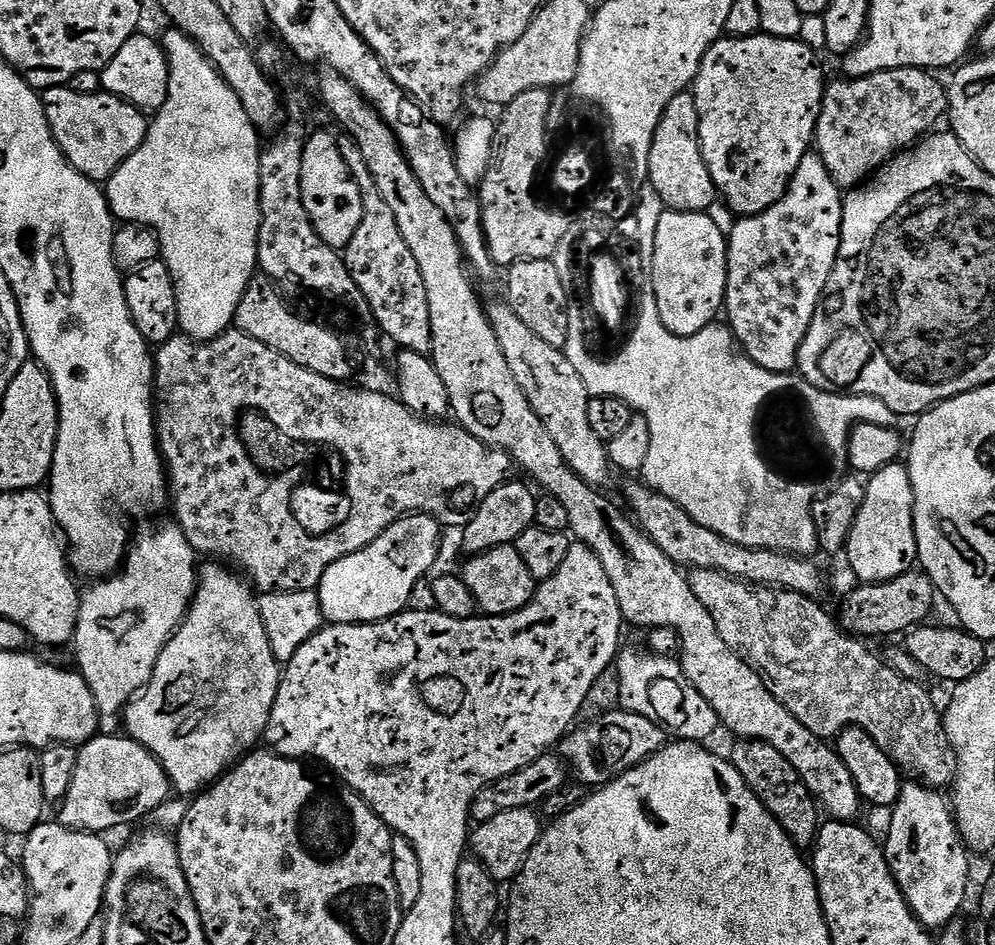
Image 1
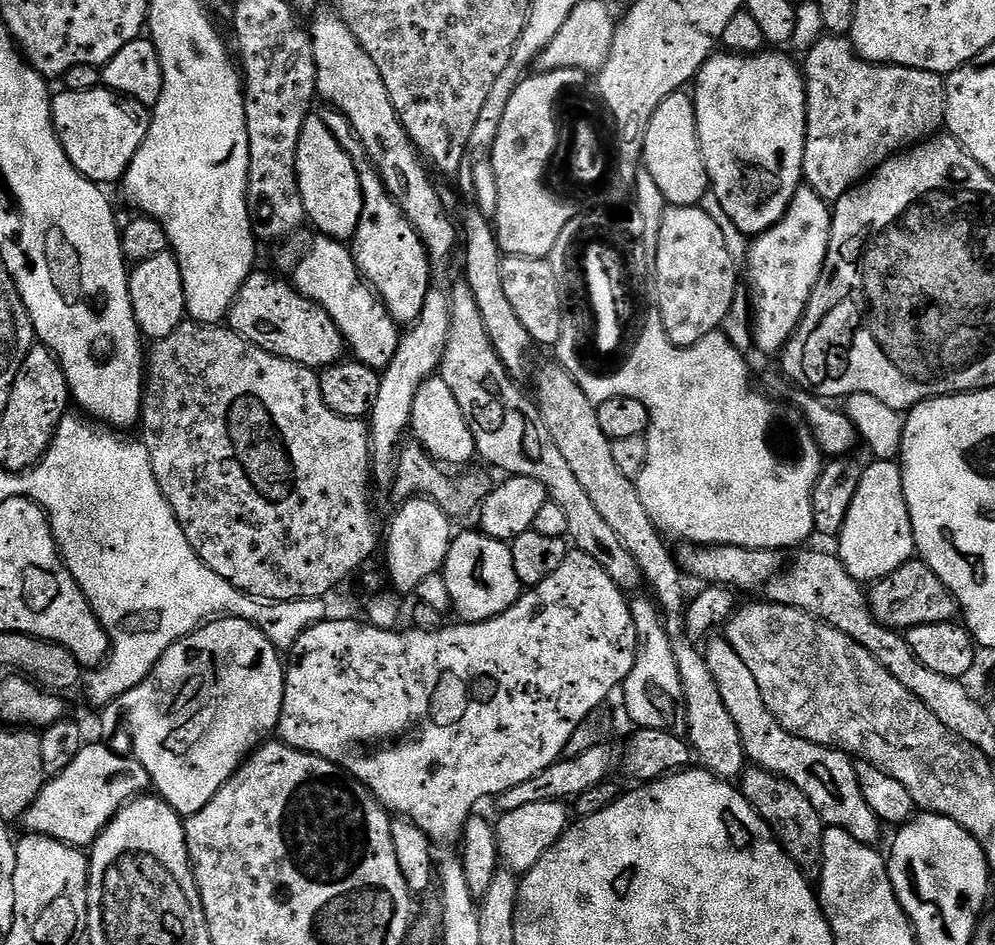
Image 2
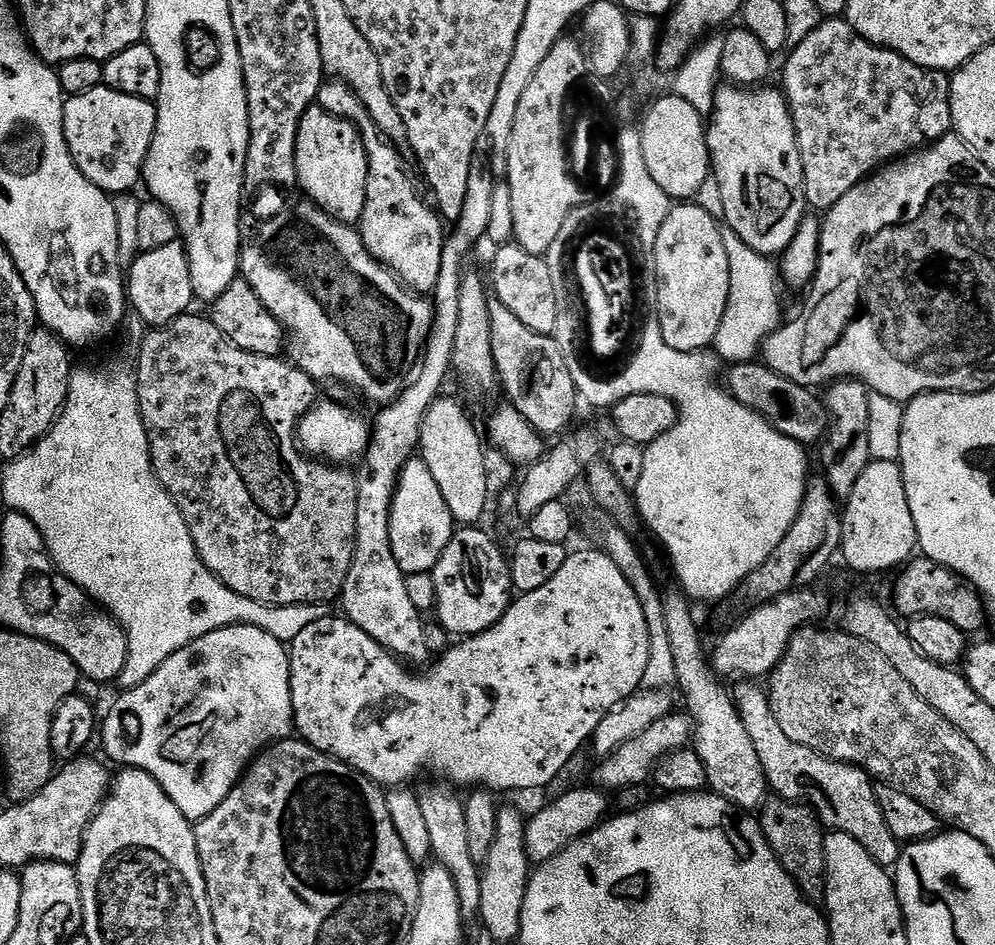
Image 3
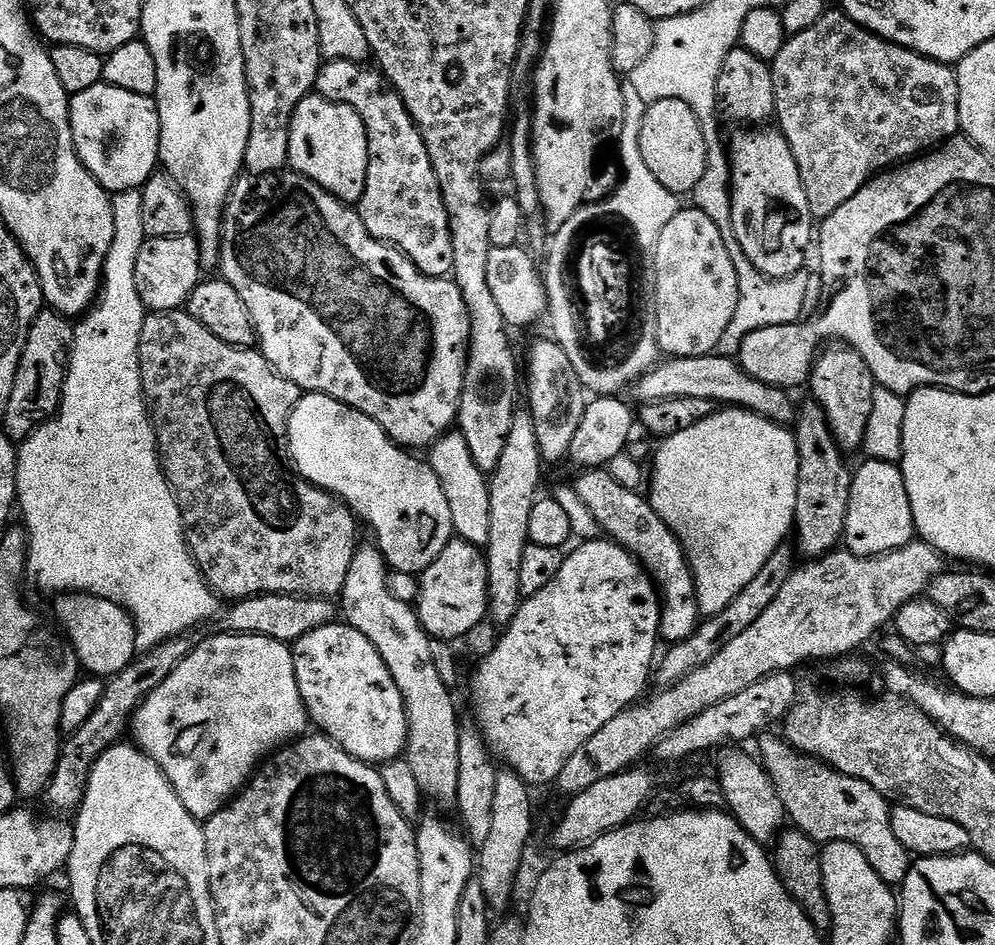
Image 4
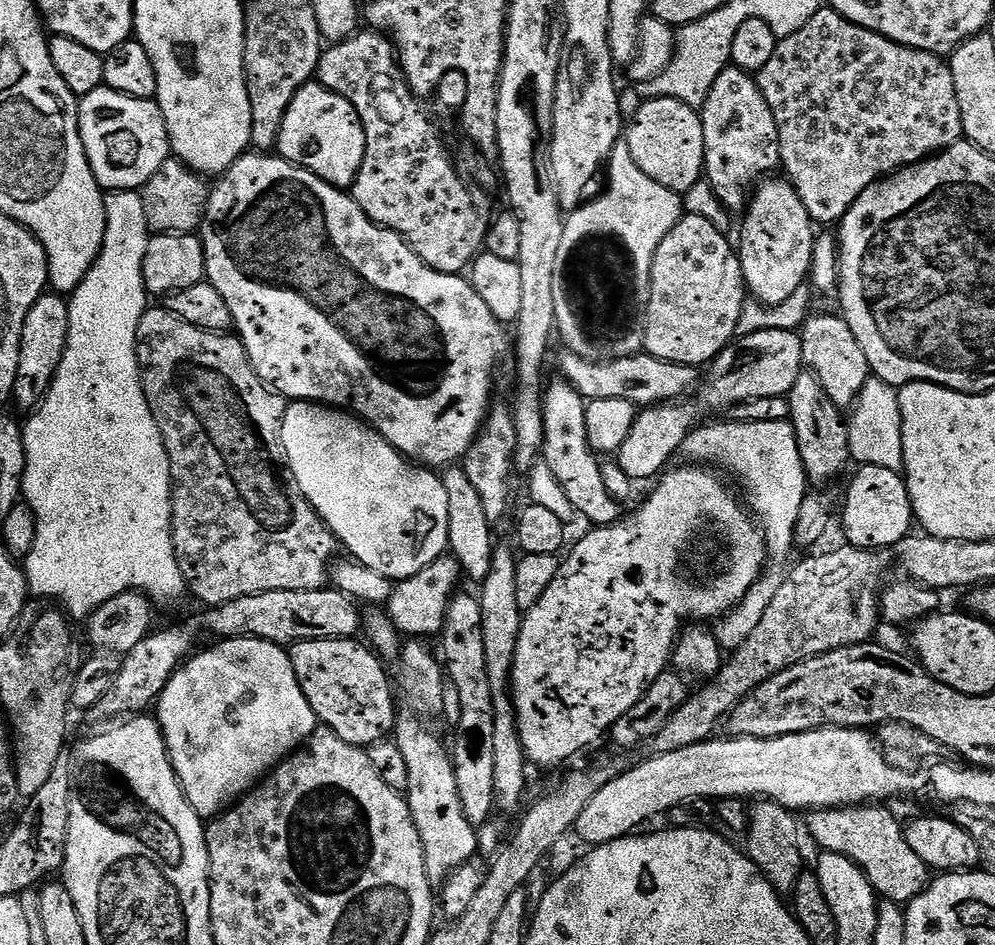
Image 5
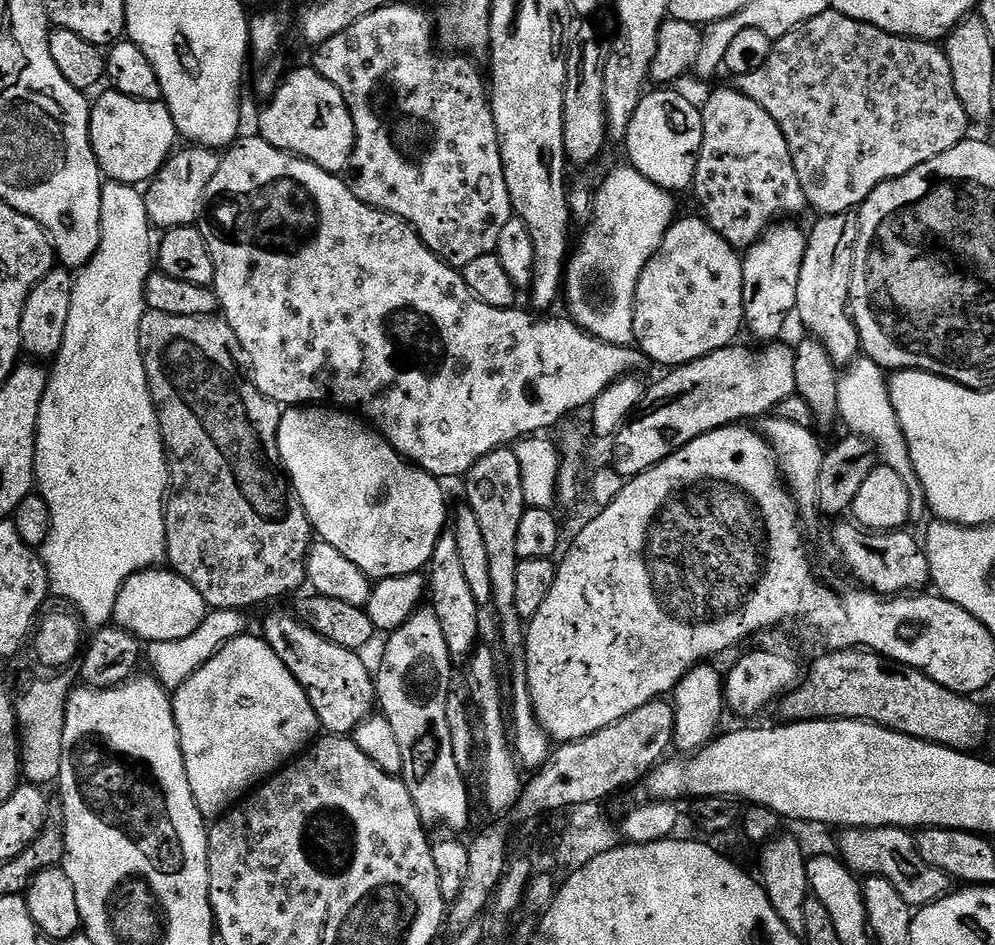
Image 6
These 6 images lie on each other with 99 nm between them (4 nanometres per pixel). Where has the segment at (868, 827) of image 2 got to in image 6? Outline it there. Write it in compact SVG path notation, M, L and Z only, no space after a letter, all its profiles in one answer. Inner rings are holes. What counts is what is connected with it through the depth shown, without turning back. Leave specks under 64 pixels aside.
M846 828L838 836L838 856L861 877L881 876L902 894L907 904L923 906L941 900L953 891L954 884L942 870L934 870L918 854L911 831L903 828Z

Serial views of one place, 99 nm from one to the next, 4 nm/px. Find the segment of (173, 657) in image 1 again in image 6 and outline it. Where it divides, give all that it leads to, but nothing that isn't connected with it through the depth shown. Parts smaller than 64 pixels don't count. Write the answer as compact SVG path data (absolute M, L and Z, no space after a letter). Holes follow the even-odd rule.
M259 635L236 636L230 643L224 645L219 652L214 654L214 658L210 658L210 662L202 665L183 686L175 689L172 696L172 709L180 735L186 774L190 778L190 790L194 794L194 802L198 806L198 810L204 815L205 821L208 822L219 820L225 812L237 807L249 790L263 784L269 776L275 776L285 764L297 759L317 739L318 733L321 731L320 720L316 717L315 710L310 706L302 686L296 681L294 674L290 674L290 670L282 662L282 658L278 658L278 654L274 654L271 646Z

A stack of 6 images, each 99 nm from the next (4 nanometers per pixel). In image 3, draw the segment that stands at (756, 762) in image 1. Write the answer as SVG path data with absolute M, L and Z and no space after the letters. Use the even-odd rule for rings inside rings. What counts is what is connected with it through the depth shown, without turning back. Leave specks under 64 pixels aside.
M768 798L759 809L758 819L770 850L774 850L776 860L782 862L786 874L796 880L800 893L813 902L823 901L824 881L828 875L824 853L826 832L815 812L807 804L794 800Z

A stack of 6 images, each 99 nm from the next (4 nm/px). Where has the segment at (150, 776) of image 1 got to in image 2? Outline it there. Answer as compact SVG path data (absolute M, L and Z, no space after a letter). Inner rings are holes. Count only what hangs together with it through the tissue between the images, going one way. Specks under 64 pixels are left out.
M85 743L84 749L62 770L62 774L51 777L45 783L44 789L38 794L38 798L30 806L30 810L24 815L22 824L32 834L49 836L63 844L69 844L72 848L81 850L91 849L96 843L100 833L109 820L115 818L117 812L130 801L137 799L141 794L147 793L150 788L150 781L146 770L131 755L119 756L112 748L104 744Z

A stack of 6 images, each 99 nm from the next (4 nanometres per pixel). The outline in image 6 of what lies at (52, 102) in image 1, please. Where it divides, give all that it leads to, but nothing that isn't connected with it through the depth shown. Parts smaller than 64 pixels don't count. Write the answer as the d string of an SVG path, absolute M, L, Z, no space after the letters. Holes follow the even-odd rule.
M105 90L94 100L88 113L88 129L101 173L120 184L140 186L151 181L177 147L174 118L164 103L160 100L135 100L121 92Z

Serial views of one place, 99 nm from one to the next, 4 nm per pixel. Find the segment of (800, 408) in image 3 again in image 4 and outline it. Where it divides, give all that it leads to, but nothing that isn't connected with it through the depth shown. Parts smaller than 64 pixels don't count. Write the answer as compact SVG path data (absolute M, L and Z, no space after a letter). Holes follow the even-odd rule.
M713 354L694 358L673 356L665 359L632 381L626 389L626 396L636 406L653 404L659 400L706 398L712 401L713 405L744 408L748 412L753 412L755 416L761 416L781 426L791 425L794 420L794 404L792 408L792 400L788 397L791 395L785 389L775 388L766 382L750 378L730 356Z

